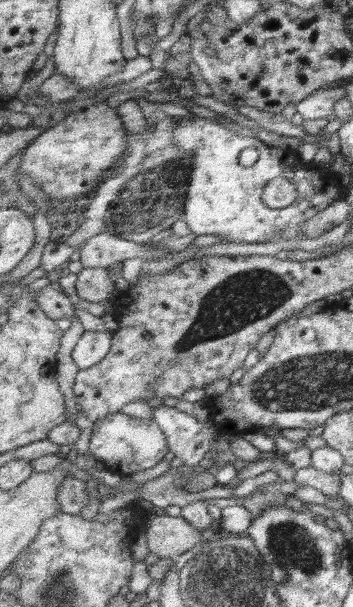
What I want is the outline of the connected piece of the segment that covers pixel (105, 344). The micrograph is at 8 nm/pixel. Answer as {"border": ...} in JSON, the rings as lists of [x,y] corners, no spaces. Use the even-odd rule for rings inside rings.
{"border":[[[85,331],[76,344],[73,358],[79,369],[98,365],[113,348],[113,333],[110,331]]]}

